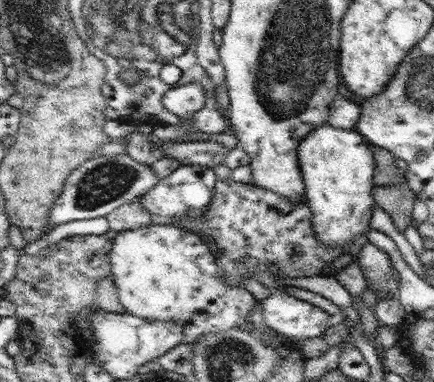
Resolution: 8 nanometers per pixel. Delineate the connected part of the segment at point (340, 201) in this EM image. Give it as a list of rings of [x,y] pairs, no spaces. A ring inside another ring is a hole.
[[[326,122],[310,131],[297,149],[318,242],[342,247],[342,254],[349,253],[352,240],[362,234],[368,236],[368,229],[372,229],[370,220],[376,204],[372,187],[376,164],[369,145],[358,131],[334,127]]]

